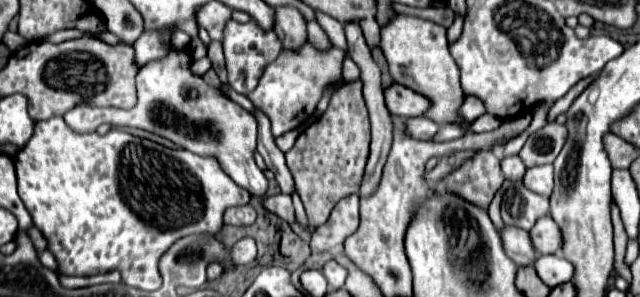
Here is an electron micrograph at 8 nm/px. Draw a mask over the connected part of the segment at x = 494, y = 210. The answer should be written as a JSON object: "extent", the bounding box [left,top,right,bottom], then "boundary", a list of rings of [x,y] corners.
{"extent":[488,183,508,229],"boundary":[[[508,183],[506,185],[502,185],[502,189],[496,193],[496,197],[494,197],[494,201],[490,203],[490,207],[488,207],[488,215],[490,215],[490,219],[492,219],[492,223],[496,225],[496,229],[500,229],[502,227],[502,219],[500,219],[500,201],[502,201],[502,191],[508,187]]]}

